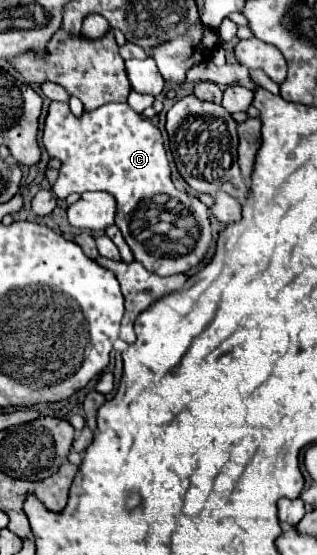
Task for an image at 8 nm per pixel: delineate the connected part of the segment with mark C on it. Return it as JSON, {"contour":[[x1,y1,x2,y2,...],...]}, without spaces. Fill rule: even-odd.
{"contour":[[51,102,43,128,43,146,51,154,51,158,57,158,61,162,59,178,53,184,53,192,61,200,65,200,73,192,77,194,83,194,87,190,109,192,117,200,115,224,119,226,135,260,159,276,189,272,191,268,203,262,213,240,209,224,209,208,197,196,179,192,173,186,171,168,159,128,153,126,151,120,143,118,141,114,137,116,133,114,137,112,131,110,127,103,110,103,97,110,83,112,81,118,75,118,67,102]]}

